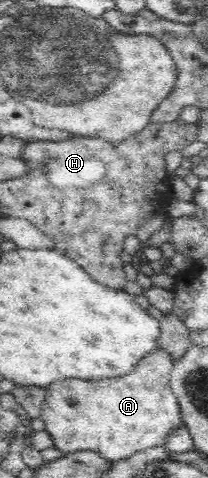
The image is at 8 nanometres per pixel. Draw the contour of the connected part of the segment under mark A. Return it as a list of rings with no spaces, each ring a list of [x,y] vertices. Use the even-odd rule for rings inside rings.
[[[158,347],[150,354],[144,355],[130,374],[120,378],[108,378],[108,380],[68,378],[68,380],[54,381],[46,387],[47,395],[40,416],[45,422],[45,430],[53,440],[53,448],[57,448],[64,455],[78,452],[78,450],[91,450],[113,462],[126,460],[133,454],[148,448],[165,446],[169,434],[183,426],[181,408],[169,383],[172,368],[171,354],[168,354],[163,347]]]

